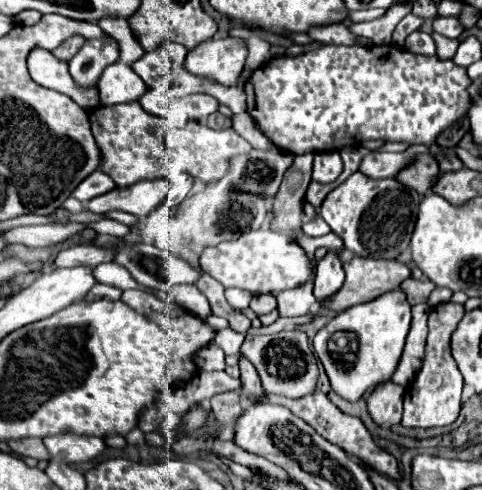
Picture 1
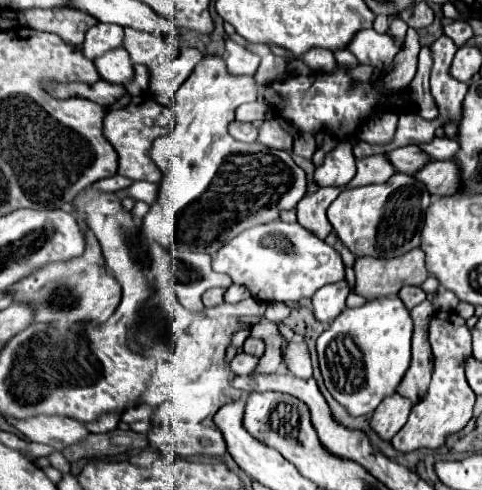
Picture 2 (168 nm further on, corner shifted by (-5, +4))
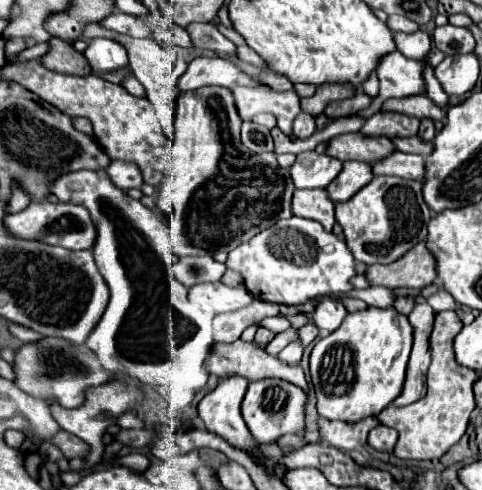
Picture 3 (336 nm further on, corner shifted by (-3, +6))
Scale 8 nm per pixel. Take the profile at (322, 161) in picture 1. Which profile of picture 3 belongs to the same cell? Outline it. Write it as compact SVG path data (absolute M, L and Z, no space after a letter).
M307 151L297 155L289 173L297 189L311 189L311 187L323 189L339 175L341 167L343 163L335 161L335 157L317 151Z

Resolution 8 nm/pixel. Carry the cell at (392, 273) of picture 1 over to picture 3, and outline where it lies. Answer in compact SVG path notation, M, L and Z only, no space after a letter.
M425 241L415 245L395 263L367 267L367 279L371 285L383 285L391 289L397 289L397 287L423 289L431 285L435 277L437 277L435 257L427 249Z

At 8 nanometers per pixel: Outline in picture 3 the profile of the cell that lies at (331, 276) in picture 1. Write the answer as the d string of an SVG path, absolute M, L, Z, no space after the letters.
M323 297L313 311L313 321L319 327L321 335L333 333L343 323L345 317L347 317L345 307L333 297Z

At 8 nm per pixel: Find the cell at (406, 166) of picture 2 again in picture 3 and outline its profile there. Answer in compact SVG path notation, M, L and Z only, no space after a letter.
M361 131L337 135L327 143L327 155L339 161L363 161L373 163L385 159L393 151L393 143L387 137L367 137Z

